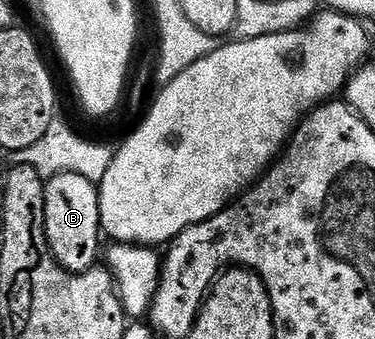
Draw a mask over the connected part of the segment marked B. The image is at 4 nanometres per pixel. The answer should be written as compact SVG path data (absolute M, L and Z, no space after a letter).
M75 172L55 175L45 182L45 239L55 261L72 274L85 274L99 262L97 249L103 243L103 231L98 189L98 183Z

